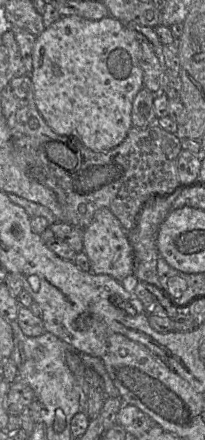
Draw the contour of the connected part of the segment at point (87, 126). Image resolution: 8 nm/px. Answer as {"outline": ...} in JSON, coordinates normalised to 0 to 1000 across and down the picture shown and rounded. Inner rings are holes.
{"outline":[[[527,36],[483,48],[298,39],[180,84],[156,118],[146,180],[166,236],[215,280],[278,307],[380,316],[459,345],[585,330],[644,284],[644,239],[698,200],[688,95],[600,50]]]}

